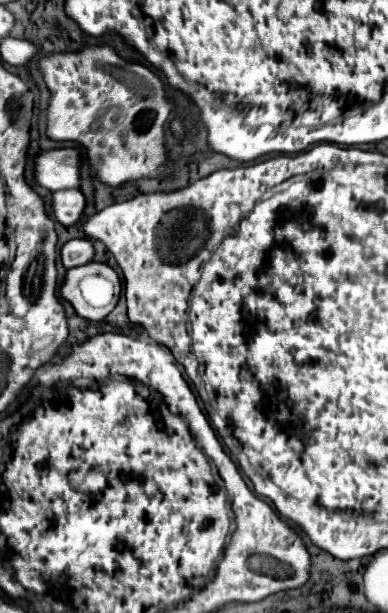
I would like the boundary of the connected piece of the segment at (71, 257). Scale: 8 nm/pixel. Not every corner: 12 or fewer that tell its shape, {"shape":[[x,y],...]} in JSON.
{"shape":[[88,238],[70,240],[60,248],[64,268],[90,262],[94,248]]}

